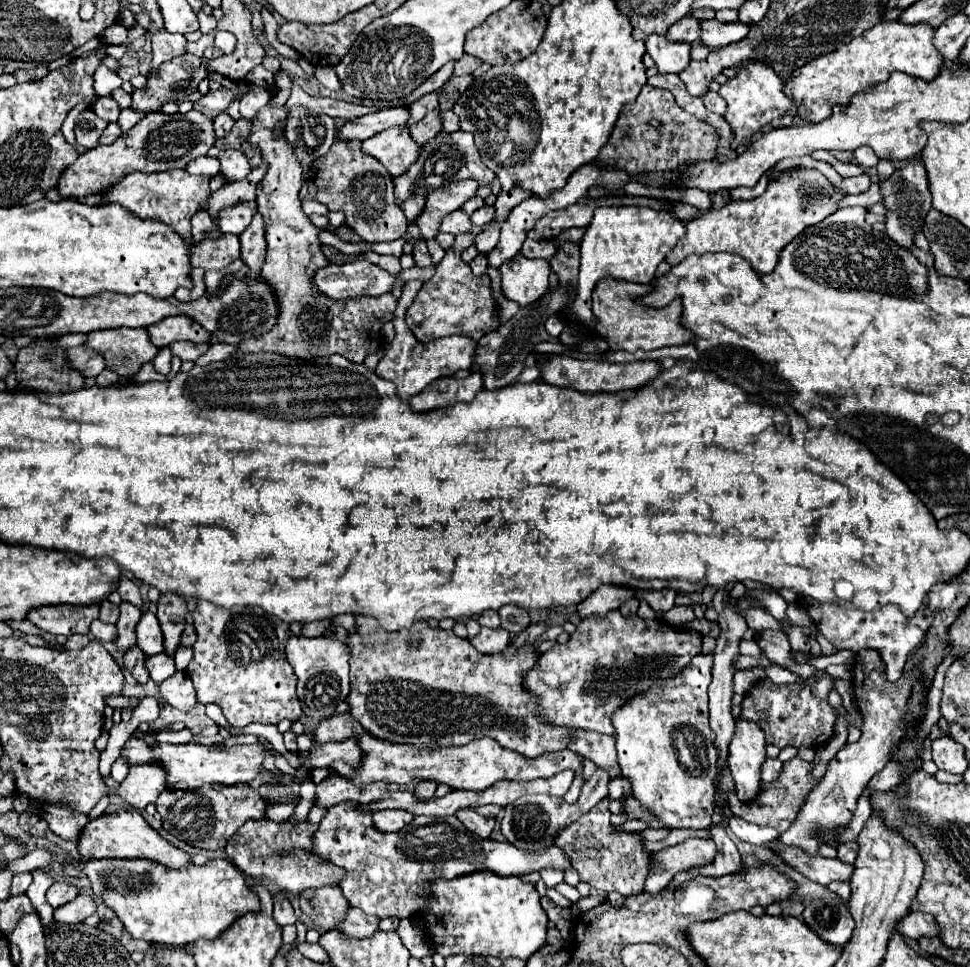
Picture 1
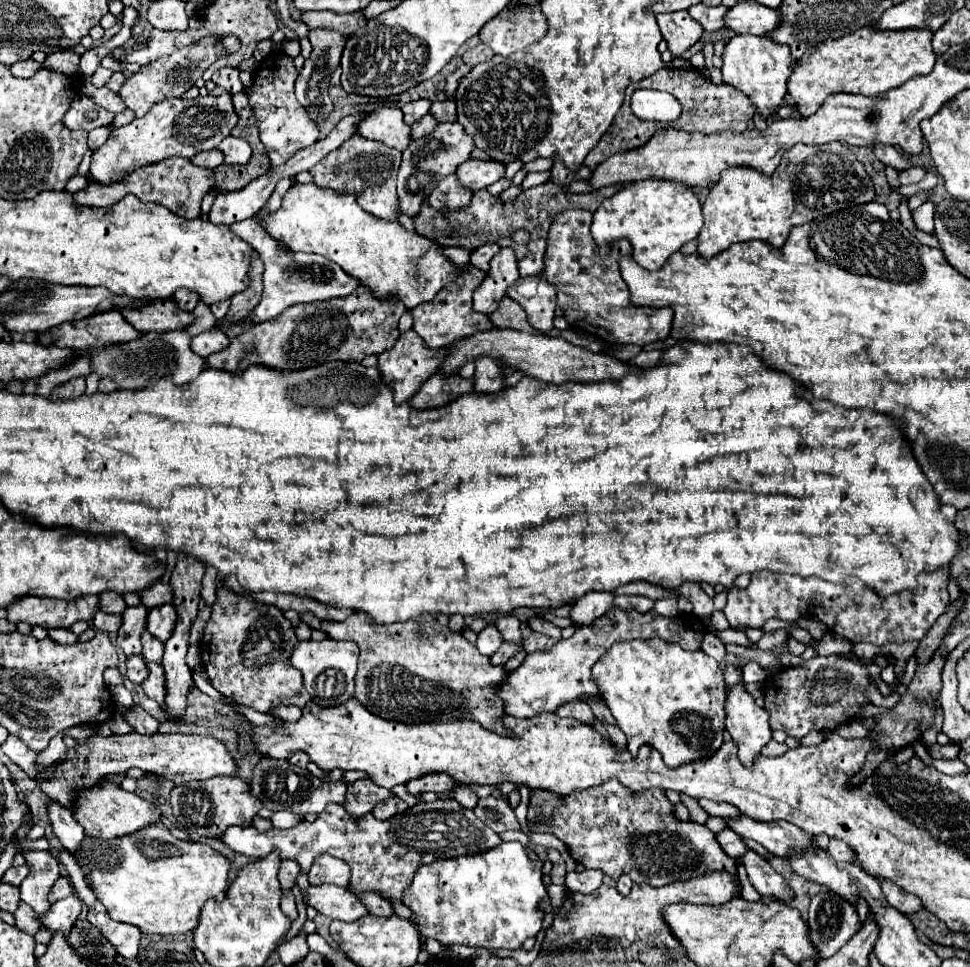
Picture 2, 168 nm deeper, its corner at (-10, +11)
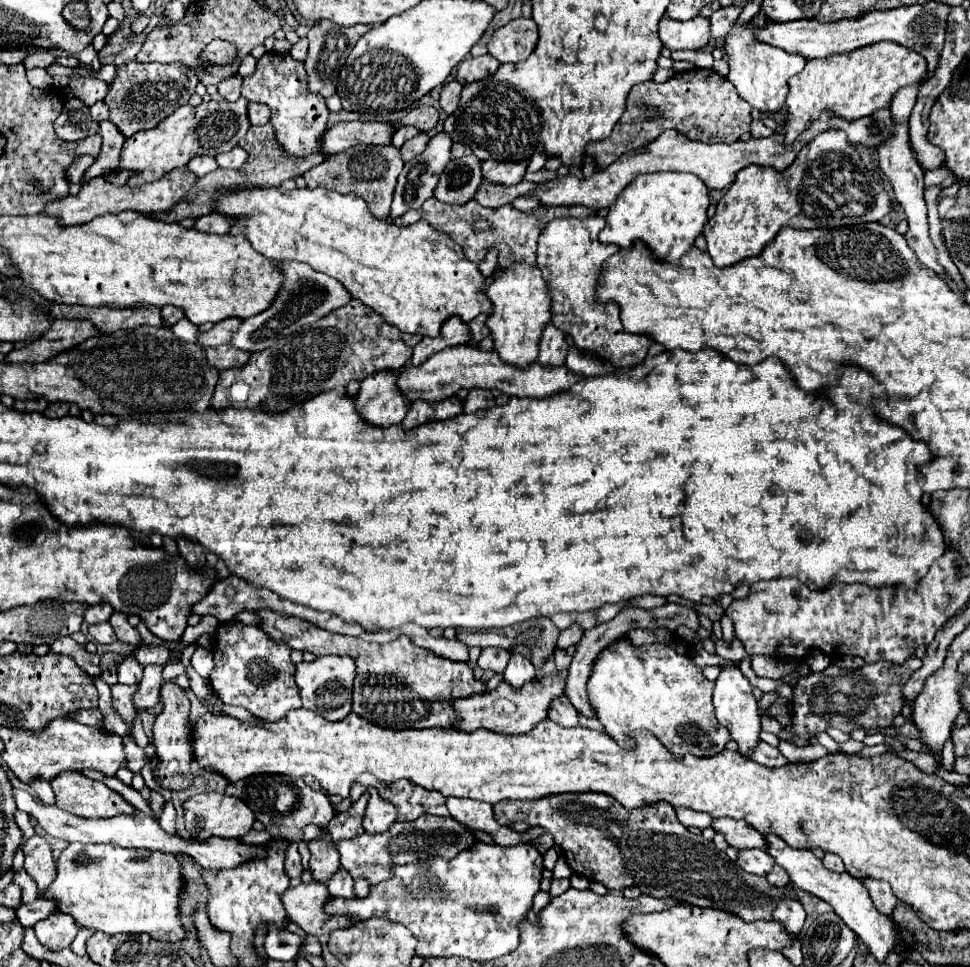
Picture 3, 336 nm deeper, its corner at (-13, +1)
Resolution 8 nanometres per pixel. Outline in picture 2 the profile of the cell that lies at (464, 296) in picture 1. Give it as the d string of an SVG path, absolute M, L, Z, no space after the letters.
M469 265L467 271L463 271L455 281L447 283L431 303L427 305L419 305L417 309L413 309L413 319L415 319L415 325L413 325L413 331L431 347L431 349L439 349L439 347L447 347L463 337L469 337L469 335L475 335L479 331L489 331L493 329L491 321L487 315L483 313L475 313L473 307L471 307L471 295L473 291L479 287L479 283L483 281L485 273L479 271L477 267Z

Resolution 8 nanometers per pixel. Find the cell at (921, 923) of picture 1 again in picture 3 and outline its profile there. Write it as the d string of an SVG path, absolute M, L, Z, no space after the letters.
M864 881L864 885L868 885L870 897L872 897L876 909L878 909L880 913L884 913L884 915L890 917L892 911L894 911L894 907L896 907L896 903L898 903L898 899L896 899L896 895L892 893L890 885L888 885L886 881Z

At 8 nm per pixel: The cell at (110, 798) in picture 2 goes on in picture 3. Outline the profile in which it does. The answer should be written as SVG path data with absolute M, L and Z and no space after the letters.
M60 773L60 777L56 777L50 785L56 793L56 805L76 817L108 819L136 813L124 797L84 773Z

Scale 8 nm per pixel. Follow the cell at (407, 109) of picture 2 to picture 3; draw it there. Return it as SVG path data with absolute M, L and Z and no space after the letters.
M404 125L404 127L400 127L400 129L394 133L394 137L392 137L392 145L394 145L394 147L402 147L402 145L404 145L408 139L412 139L416 133L418 133L416 127L408 127L408 125Z

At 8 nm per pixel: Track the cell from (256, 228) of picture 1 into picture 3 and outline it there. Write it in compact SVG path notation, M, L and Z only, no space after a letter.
M230 317L230 319L224 319L220 323L214 325L214 329L210 329L208 333L202 333L198 337L198 345L202 347L212 347L212 345L226 345L232 341L232 335L238 331L242 319L236 319L236 317Z

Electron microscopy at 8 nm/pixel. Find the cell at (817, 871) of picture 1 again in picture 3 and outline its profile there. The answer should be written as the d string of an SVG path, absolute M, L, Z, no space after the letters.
M714 819L712 827L720 833L724 833L728 845L736 847L736 849L768 849L766 845L766 837L762 833L758 833L756 829L752 829L752 825L748 825L746 821L732 821L732 819Z

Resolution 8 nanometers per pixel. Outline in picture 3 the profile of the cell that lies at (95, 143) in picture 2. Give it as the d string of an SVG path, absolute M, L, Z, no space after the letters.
M82 155L82 157L78 157L70 167L68 167L68 181L70 183L82 183L82 179L84 179L84 173L86 173L86 169L92 165L96 161L96 157L92 157L92 155Z

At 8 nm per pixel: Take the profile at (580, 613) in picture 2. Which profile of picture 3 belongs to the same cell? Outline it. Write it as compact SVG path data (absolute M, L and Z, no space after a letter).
M572 623L568 629L564 629L564 631L560 633L556 647L568 649L570 645L576 645L576 643L582 639L582 635L584 635L584 629L582 629L578 623Z

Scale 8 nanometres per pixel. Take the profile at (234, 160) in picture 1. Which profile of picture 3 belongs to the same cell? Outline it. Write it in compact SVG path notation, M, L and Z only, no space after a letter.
M234 147L232 151L218 155L216 163L220 167L224 167L224 169L236 169L236 171L240 171L244 167L246 159L248 159L248 153L244 149L240 149L240 147Z

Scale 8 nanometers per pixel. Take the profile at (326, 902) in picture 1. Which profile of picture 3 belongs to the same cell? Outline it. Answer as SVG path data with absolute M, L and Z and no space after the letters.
M314 839L308 843L312 859L310 859L310 871L316 883L328 883L332 875L336 875L342 865L340 865L340 855L336 855L336 849L328 849L328 845L320 845L320 839Z

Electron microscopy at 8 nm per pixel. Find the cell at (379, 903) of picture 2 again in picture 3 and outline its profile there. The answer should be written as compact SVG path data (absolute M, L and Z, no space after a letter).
M342 869L340 873L336 873L336 877L332 877L332 881L328 881L328 889L334 897L342 897L342 899L356 899L354 895L354 887L352 887L352 877L348 877L348 871Z

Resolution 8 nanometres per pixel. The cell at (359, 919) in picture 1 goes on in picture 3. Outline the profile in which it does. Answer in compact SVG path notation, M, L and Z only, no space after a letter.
M296 885L282 893L282 903L286 909L286 919L298 923L306 933L328 935L336 929L350 927L354 921L348 915L330 915L326 905L332 901L332 895L326 885Z

